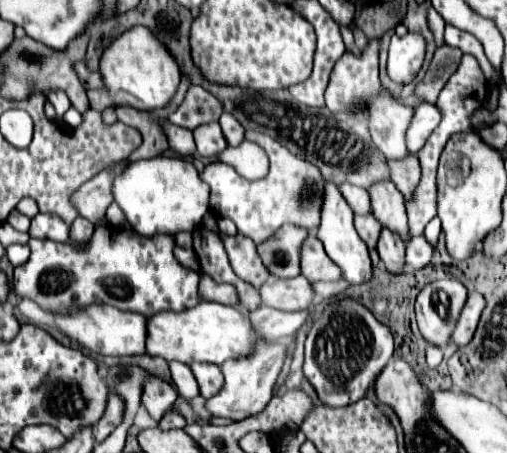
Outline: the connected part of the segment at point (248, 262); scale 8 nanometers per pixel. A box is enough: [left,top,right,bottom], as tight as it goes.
[221,233,273,289]

